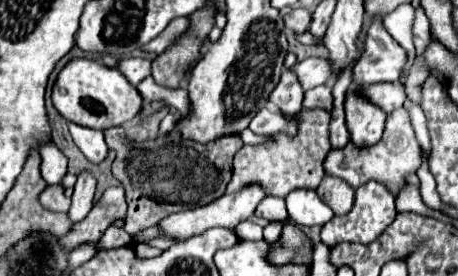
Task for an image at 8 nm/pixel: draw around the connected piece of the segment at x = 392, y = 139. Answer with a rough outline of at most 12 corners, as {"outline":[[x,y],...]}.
{"outline":[[407,108],[388,114],[375,146],[331,148],[325,172],[389,192],[423,164]]}

